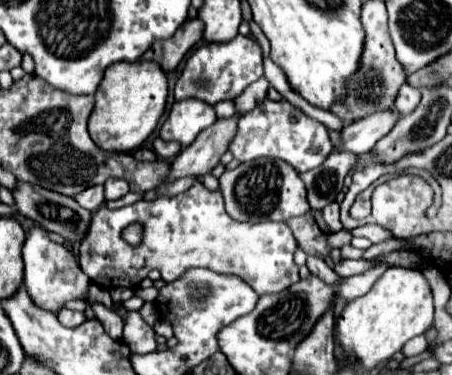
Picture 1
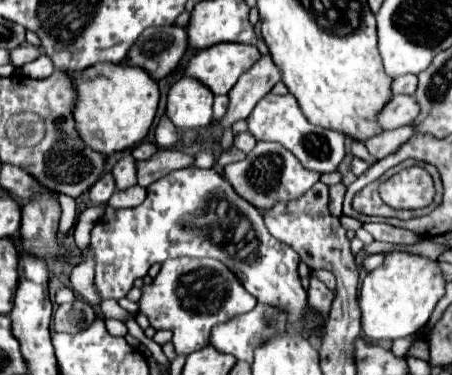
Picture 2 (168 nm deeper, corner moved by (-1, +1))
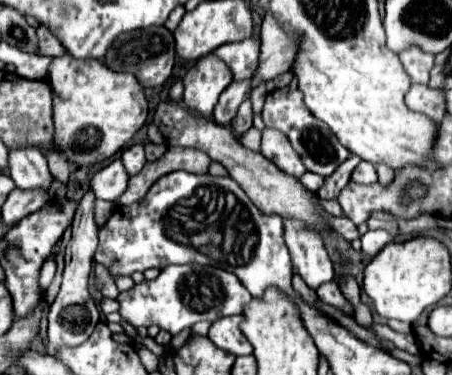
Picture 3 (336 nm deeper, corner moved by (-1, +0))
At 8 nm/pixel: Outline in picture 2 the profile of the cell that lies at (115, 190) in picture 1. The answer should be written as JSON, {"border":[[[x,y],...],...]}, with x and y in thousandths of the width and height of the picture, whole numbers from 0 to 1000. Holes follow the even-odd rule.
{"border":[[[277,416],[268,421],[254,448],[246,453],[250,475],[254,475],[254,496],[259,507],[281,507],[290,496],[303,491],[303,475],[299,475],[299,427],[294,416]]]}

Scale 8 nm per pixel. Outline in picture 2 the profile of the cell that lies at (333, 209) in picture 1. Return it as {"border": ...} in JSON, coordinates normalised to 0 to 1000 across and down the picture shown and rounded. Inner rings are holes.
{"border":[[[759,491],[728,496],[728,565],[732,565],[741,581],[754,581],[759,517],[763,517],[763,496],[759,496]]]}

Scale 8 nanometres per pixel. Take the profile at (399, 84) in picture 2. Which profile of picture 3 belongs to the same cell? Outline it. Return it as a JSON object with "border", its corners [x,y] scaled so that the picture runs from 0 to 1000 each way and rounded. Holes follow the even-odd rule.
{"border":[[[909,120],[883,141],[883,157],[914,221],[945,221],[949,216],[949,189],[958,184],[958,157],[962,157],[958,141],[945,141],[945,136]]]}

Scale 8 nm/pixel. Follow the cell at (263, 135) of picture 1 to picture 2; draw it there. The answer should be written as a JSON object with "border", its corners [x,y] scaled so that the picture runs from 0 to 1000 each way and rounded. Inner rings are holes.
{"border":[[[591,251],[573,277],[560,288],[560,299],[546,315],[546,352],[569,373],[569,379],[613,379],[631,389],[644,411],[662,421],[662,432],[679,453],[697,453],[706,464],[719,459],[741,459],[754,427],[763,421],[763,363],[746,347],[728,347],[715,336],[697,336],[679,320],[670,293],[662,288],[657,267],[648,251],[631,256],[608,256]]]}

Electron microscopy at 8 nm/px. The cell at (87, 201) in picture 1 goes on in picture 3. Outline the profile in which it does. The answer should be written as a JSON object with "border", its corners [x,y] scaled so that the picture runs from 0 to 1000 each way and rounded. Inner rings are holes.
{"border":[[[254,424],[250,435],[241,435],[237,445],[228,445],[223,456],[210,461],[210,472],[201,477],[201,499],[215,520],[215,531],[254,536],[259,525],[268,525],[277,515],[281,483],[285,483],[285,461],[277,456],[272,435],[263,424]]]}

